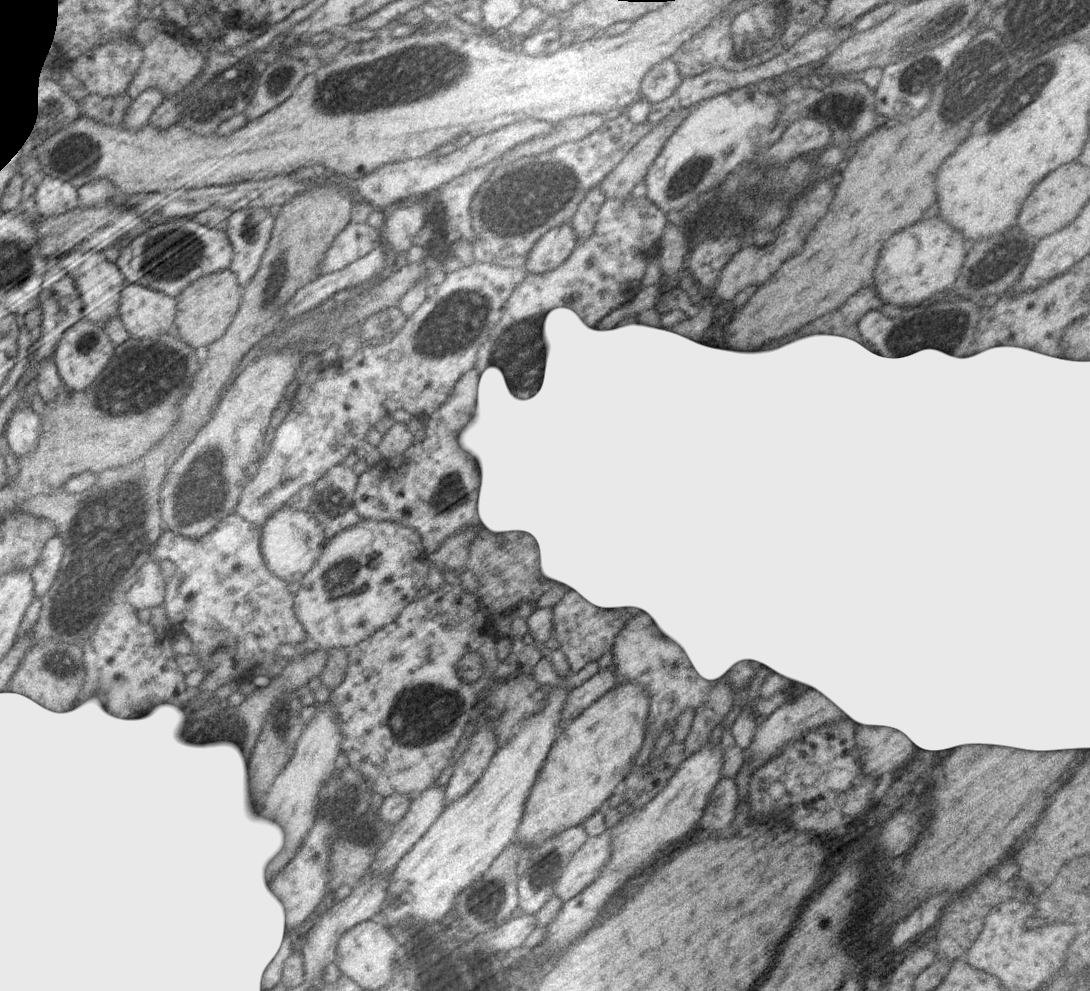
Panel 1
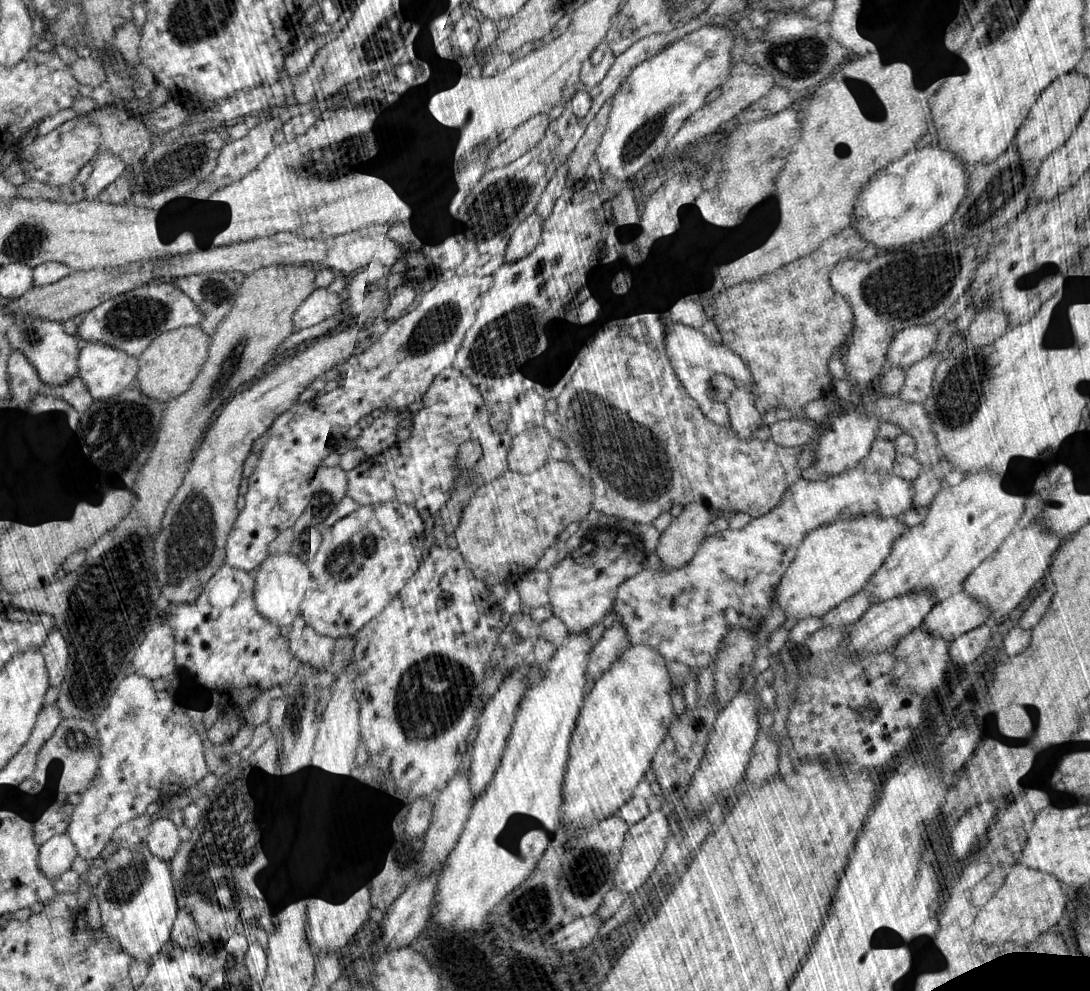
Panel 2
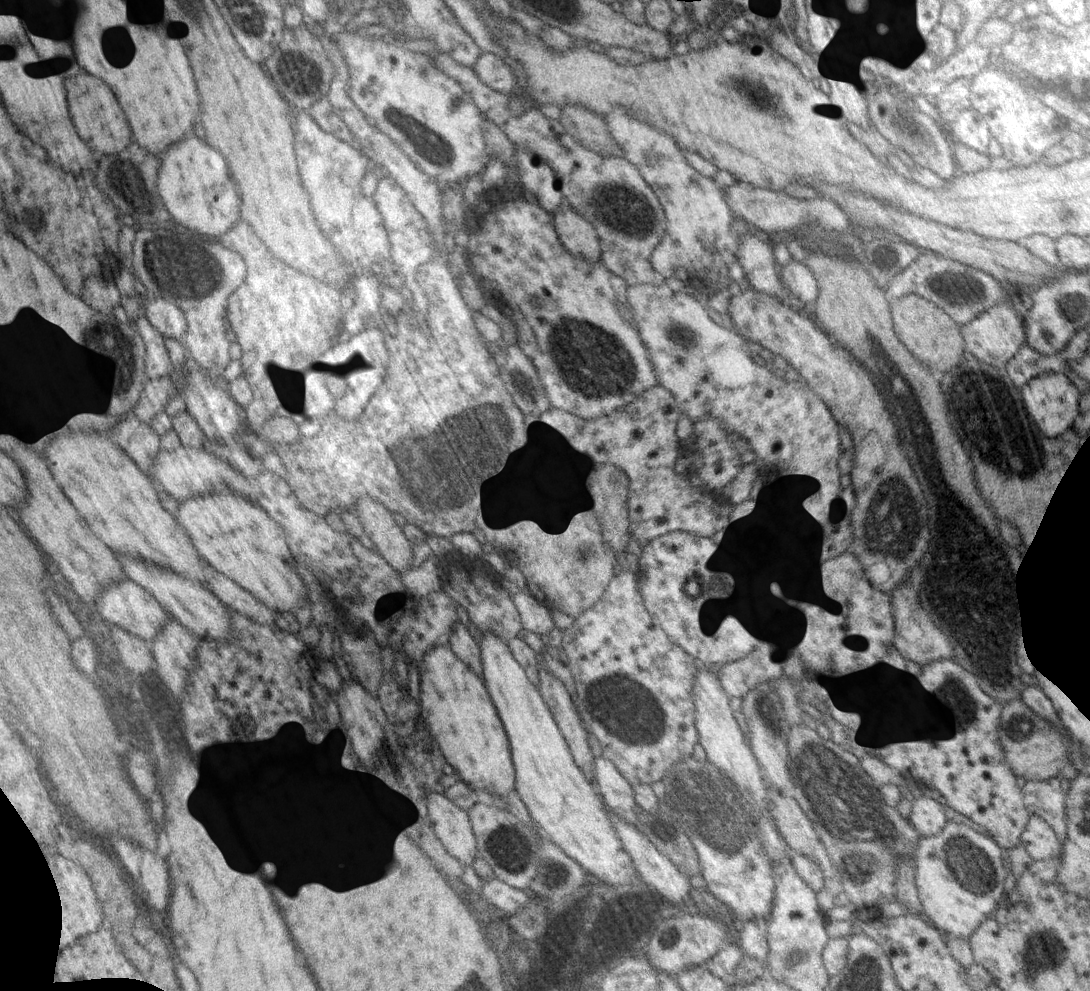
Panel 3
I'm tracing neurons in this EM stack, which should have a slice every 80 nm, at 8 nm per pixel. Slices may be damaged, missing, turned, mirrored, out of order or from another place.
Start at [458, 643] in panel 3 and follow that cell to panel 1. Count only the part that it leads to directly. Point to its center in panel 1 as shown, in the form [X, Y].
[591, 692]

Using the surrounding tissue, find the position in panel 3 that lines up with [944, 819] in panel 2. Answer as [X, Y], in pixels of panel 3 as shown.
[169, 866]

